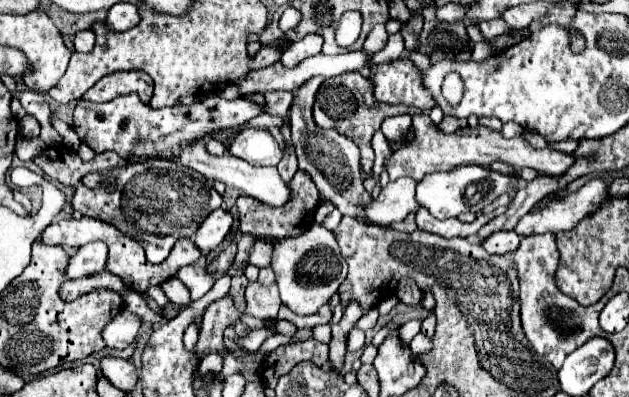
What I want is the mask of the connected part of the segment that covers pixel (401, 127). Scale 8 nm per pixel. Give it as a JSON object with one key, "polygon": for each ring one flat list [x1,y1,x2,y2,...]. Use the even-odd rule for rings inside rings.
{"polygon":[[409,116,389,118,389,120,383,122,381,130,383,130,383,134,385,134,389,140,401,144,401,142,407,140,407,134,409,134,409,130,411,130,411,118,409,118]]}

